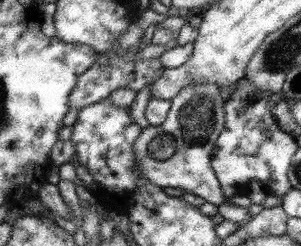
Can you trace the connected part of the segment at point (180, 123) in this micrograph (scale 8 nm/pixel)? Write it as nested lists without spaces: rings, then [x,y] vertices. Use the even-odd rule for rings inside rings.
[[[193,82],[180,89],[170,100],[165,121],[158,126],[143,128],[133,145],[135,171],[157,187],[173,187],[201,197],[217,207],[225,202],[215,172],[211,170],[209,155],[213,143],[223,129],[223,103],[215,84]]]

